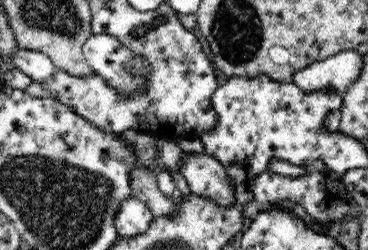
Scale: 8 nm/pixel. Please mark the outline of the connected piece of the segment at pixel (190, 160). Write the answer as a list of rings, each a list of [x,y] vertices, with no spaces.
[[[187,154],[180,163],[190,191],[201,197],[211,198],[219,206],[234,204],[235,192],[221,162],[209,154]]]

